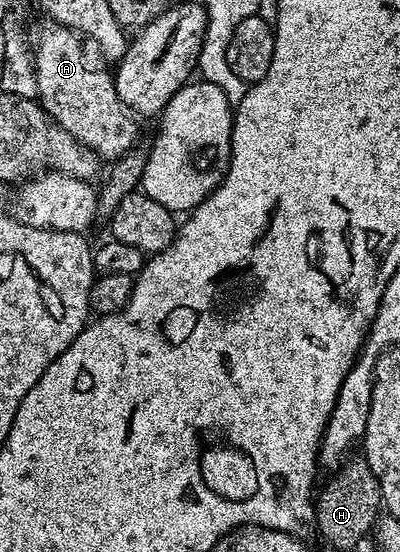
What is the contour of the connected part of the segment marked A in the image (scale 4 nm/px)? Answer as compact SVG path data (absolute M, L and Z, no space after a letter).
M48 22L37 34L36 44L34 40L34 63L38 103L54 123L105 161L115 161L132 151L137 143L137 117L122 102L113 69L93 40L64 24Z

